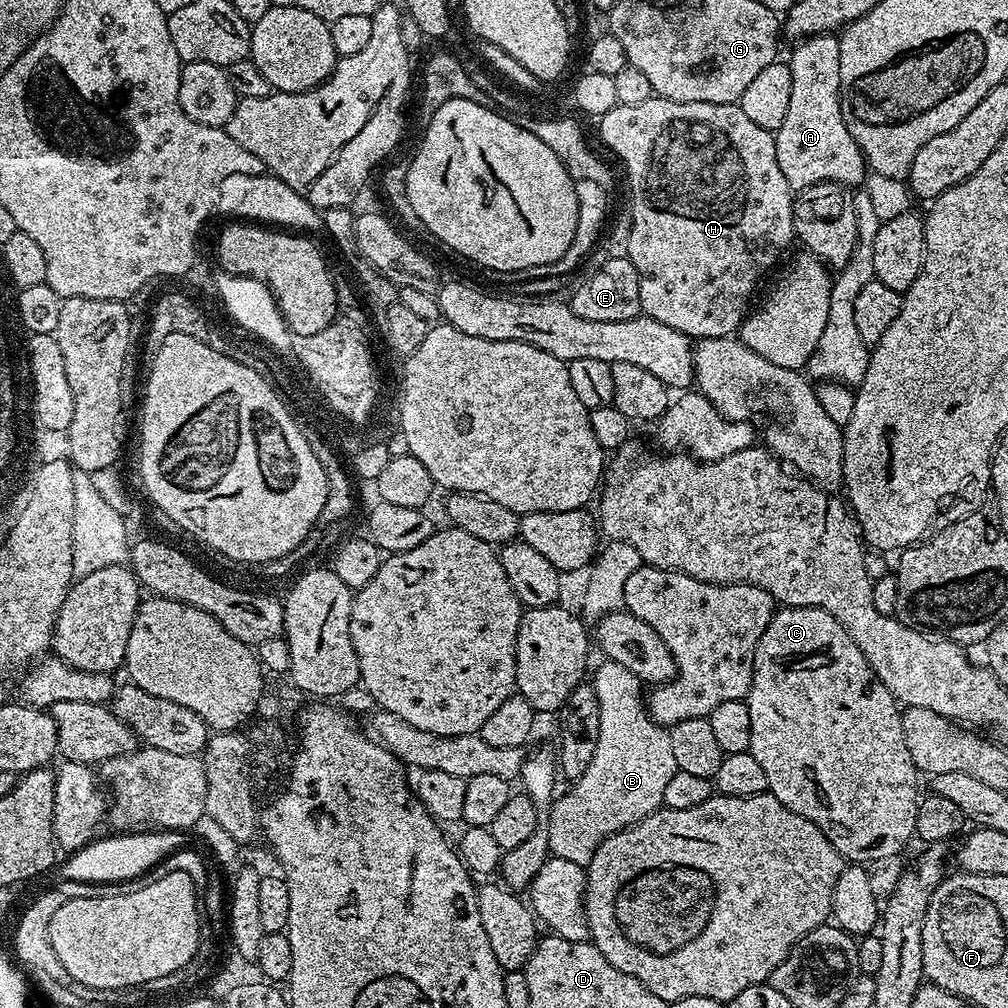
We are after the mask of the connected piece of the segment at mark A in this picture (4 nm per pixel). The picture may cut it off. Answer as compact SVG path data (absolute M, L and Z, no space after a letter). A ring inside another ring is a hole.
M832 34L810 36L793 48L792 57L786 60L790 70L790 106L782 126L774 133L778 166L782 166L786 182L796 194L815 184L863 185L864 155L842 118L839 39Z

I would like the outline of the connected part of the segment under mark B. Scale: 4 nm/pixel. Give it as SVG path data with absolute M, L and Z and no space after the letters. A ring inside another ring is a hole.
M604 660L590 683L598 694L598 747L586 774L574 781L565 796L557 795L546 812L551 855L585 866L605 838L631 828L663 805L666 785L678 771L668 728L648 717L639 678L626 666Z

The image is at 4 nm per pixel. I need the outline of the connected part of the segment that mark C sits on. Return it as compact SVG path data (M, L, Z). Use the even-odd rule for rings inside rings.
M781 607L772 616L770 626L758 638L758 646L754 650L754 666L752 667L752 685L746 697L746 703L750 710L750 746L748 751L754 754L754 759L760 763L763 772L766 774L768 791L782 806L794 810L794 814L802 814L838 850L845 861L848 862L869 862L868 860L888 860L896 856L908 844L908 839L916 836L916 815L918 806L922 799L920 792L920 780L918 770L912 761L910 750L906 746L906 738L902 730L902 712L898 702L886 690L886 686L874 674L872 667L866 662L862 650L854 646L854 638L842 630L842 626L826 610L821 608L789 608Z

